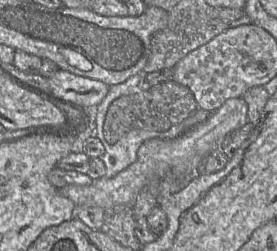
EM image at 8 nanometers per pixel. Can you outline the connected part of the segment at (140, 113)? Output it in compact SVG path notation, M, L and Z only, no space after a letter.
M175 81L151 86L148 90L124 95L114 100L105 116L103 136L111 144L133 129L164 132L178 125L198 109L191 90Z

